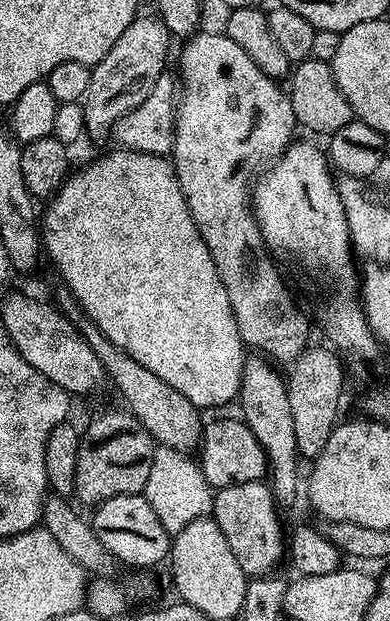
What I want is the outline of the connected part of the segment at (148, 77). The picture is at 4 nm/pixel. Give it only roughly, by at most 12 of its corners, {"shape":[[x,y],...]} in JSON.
{"shape":[[138,16],[92,67],[82,103],[96,142],[166,73],[168,29]]}

